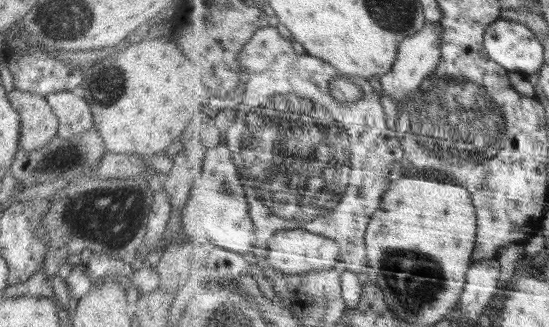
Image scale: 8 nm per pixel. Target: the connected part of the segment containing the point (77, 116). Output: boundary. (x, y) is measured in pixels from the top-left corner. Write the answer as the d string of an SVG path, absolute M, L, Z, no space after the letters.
M57 91L45 95L54 115L58 118L58 140L73 138L93 129L93 115L89 103L73 91Z

